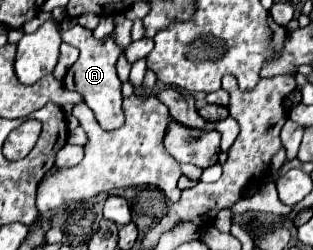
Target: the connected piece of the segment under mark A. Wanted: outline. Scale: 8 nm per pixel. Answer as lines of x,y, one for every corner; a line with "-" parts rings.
75,25
69,31
61,31
61,37
65,43
71,43
73,47
79,49
79,59
69,71
69,75
73,75
73,89
79,91
83,101
93,109
93,113
103,129
119,129
125,119
123,107
121,107
121,103
123,103
121,85
123,83
115,71
115,63
117,63
117,57
121,55
121,49
115,45
115,41
111,37
93,39
91,31
81,25

